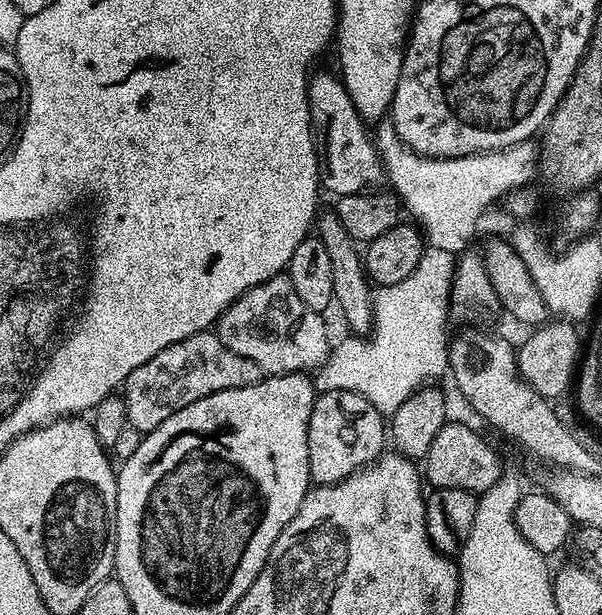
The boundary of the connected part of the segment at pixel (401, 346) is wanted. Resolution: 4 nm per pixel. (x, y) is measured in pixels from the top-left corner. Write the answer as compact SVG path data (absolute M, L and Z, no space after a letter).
M427 245L422 252L417 268L401 282L392 286L379 285L374 292L374 325L369 338L347 336L339 345L331 349L326 363L313 375L314 389L317 393L330 390L348 390L367 398L376 406L378 412L392 414L412 393L423 386L431 385L438 378L446 376L449 369L449 339L446 324L450 319L454 274L457 268L457 255L441 248Z

